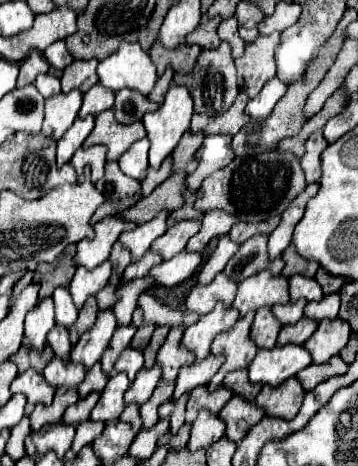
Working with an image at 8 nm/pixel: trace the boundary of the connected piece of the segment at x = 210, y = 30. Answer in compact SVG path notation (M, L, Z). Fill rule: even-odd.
M206 18L196 32L192 32L186 38L186 44L198 44L200 48L216 48L220 44L216 28L218 28L220 18Z

